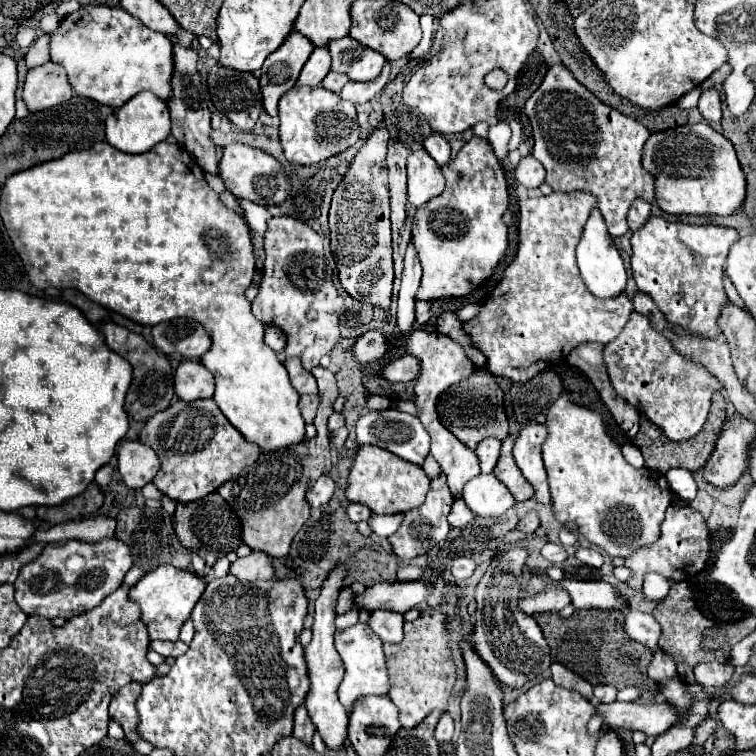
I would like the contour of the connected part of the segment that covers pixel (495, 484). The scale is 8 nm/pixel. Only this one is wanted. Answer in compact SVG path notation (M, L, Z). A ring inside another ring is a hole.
M479 474L463 488L465 504L477 516L501 516L515 504L515 498L495 474Z

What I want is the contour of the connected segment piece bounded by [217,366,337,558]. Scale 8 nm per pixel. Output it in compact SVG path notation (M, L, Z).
M313 368L311 374L319 384L319 410L315 416L317 436L307 438L299 444L291 444L289 448L261 452L259 460L245 468L239 476L227 480L217 492L233 504L237 516L241 516L243 524L243 542L253 550L263 550L271 558L283 558L293 542L293 536L301 530L301 526L309 518L309 504L305 502L307 488L321 476L331 470L331 444L327 418L333 412L333 402L337 398L337 382L335 374L327 368Z

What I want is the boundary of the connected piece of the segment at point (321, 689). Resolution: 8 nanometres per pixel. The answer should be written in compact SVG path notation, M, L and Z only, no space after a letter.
M337 564L329 576L325 578L321 592L315 600L315 622L313 622L313 640L311 644L305 648L305 658L307 658L307 666L309 666L309 678L311 678L311 690L305 698L305 706L309 710L309 716L313 720L313 724L317 726L319 734L323 736L327 748L331 750L339 750L345 746L347 740L347 726L349 726L349 716L345 712L345 708L341 706L341 702L337 700L337 688L343 680L343 660L337 654L335 646L333 646L333 636L335 636L335 602L337 596L341 592L343 580L349 572L347 564Z

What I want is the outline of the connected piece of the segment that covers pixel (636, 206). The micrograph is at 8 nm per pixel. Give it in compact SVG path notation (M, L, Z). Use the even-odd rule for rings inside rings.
M637 198L629 210L629 228L635 232L637 228L641 228L645 224L645 220L649 218L651 212L651 204L647 200Z

